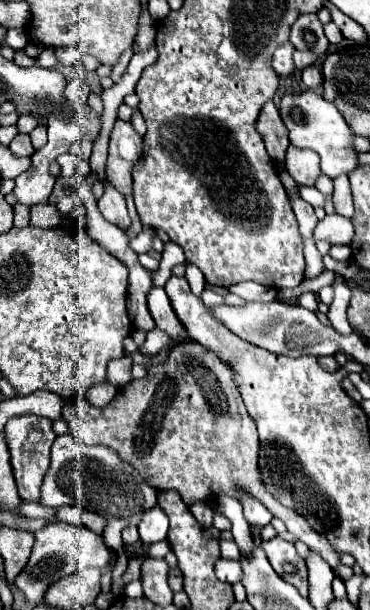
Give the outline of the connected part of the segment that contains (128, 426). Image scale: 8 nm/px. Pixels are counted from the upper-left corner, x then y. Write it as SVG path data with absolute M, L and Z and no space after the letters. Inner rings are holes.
M189 339L187 343L173 345L163 363L147 365L147 375L143 379L133 379L133 383L121 387L115 399L103 409L89 405L81 397L71 399L63 407L63 419L67 421L69 433L75 439L83 441L85 445L111 447L113 451L117 451L117 455L121 455L121 459L125 459L125 463L131 463L131 467L137 469L137 473L149 485L153 485L157 491L175 489L187 505L199 501L209 503L209 499L217 497L219 493L235 499L249 495L261 501L273 513L273 517L283 519L289 533L297 535L297 539L301 539L309 549L317 551L333 569L339 565L339 555L337 551L333 551L325 535L313 531L303 515L281 505L277 499L273 499L273 495L265 491L265 483L261 483L259 471L259 435L253 419L245 409L239 387L233 379L233 371L223 363L217 353L201 347L201 343Z

